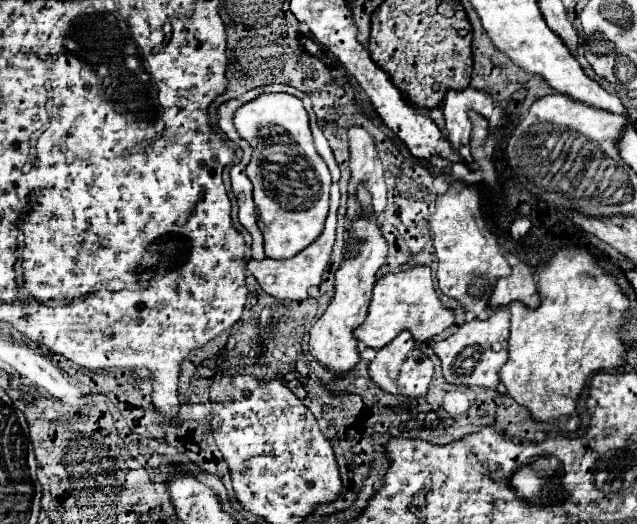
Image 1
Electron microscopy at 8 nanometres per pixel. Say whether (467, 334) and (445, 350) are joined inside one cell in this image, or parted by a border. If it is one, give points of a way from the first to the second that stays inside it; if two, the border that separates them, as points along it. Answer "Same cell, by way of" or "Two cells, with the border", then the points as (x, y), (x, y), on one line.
Same cell, by way of (457, 345)

